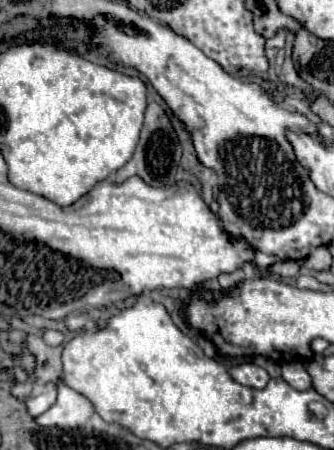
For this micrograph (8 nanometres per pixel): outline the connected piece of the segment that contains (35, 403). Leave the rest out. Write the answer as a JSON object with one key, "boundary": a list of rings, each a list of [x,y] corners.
{"boundary":[[[46,385],[44,391],[36,397],[32,397],[30,401],[26,401],[26,411],[36,417],[36,415],[42,415],[44,411],[48,411],[56,401],[56,387],[54,385]]]}

